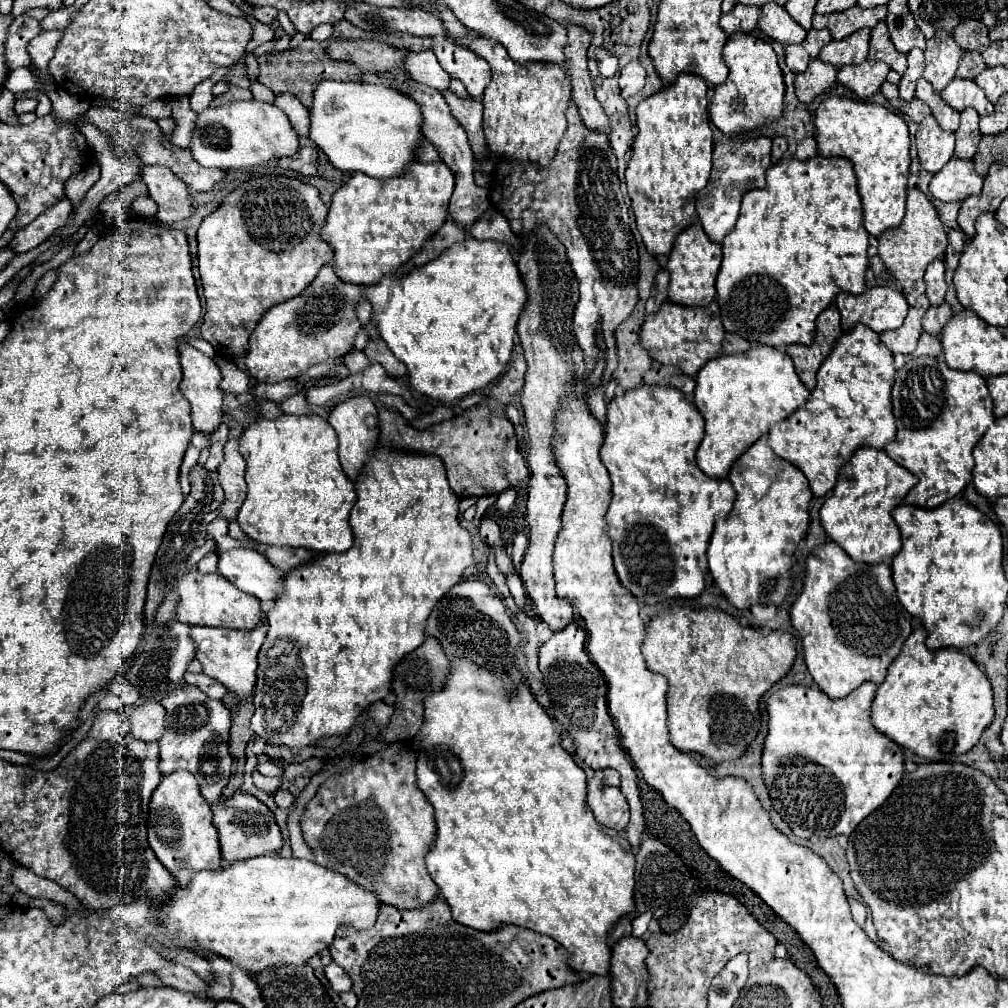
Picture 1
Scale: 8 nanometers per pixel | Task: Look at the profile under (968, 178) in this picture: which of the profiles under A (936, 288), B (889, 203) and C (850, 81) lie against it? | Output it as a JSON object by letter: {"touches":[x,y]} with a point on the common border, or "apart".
{"A":"apart","B":"apart","C":"apart"}

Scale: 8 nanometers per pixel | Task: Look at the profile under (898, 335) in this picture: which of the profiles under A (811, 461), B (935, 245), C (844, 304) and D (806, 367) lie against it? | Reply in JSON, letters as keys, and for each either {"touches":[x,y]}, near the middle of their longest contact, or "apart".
{"A":{"touches":[885,345]},"B":{"touches":[916,299]},"C":{"touches":[897,327]},"D":"apart"}

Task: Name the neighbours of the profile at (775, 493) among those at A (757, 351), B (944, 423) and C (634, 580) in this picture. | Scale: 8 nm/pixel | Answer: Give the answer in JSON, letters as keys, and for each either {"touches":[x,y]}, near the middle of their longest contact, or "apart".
{"A":{"touches":[744,452]},"B":"apart","C":{"touches":[720,518]}}

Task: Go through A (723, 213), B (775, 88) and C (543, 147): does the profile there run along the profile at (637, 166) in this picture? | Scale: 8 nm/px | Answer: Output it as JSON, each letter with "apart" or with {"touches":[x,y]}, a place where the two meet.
{"A":{"touches":[706,183]},"B":{"touches":[708,112]},"C":"apart"}

